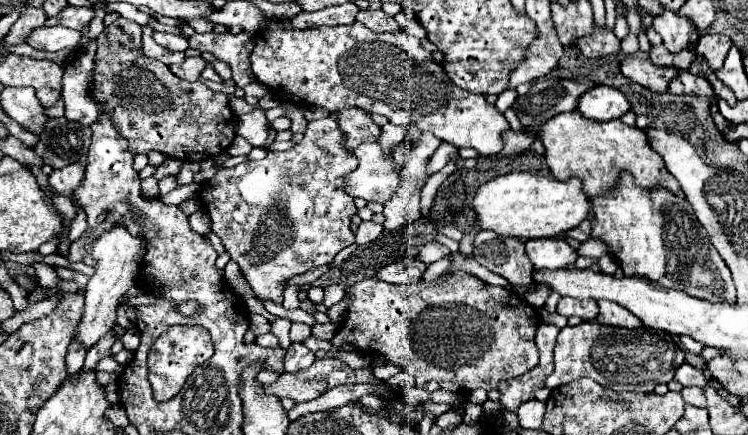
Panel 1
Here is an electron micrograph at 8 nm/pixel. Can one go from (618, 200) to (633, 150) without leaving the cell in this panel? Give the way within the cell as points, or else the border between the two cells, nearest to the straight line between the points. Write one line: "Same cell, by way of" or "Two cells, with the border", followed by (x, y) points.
Two cells, with the border (591, 200), (596, 196), (605, 196), (610, 193), (616, 187), (620, 176), (624, 172), (630, 173), (633, 176), (635, 185), (650, 190)

